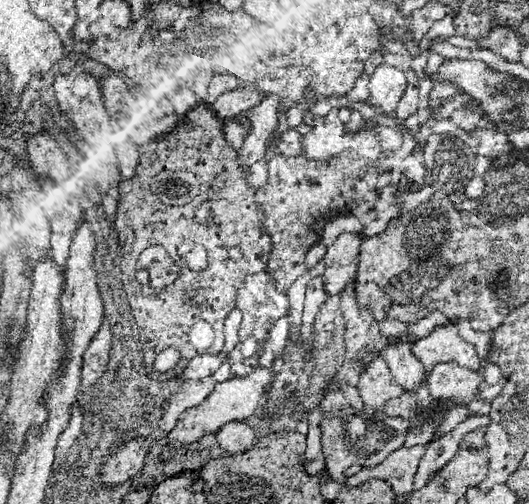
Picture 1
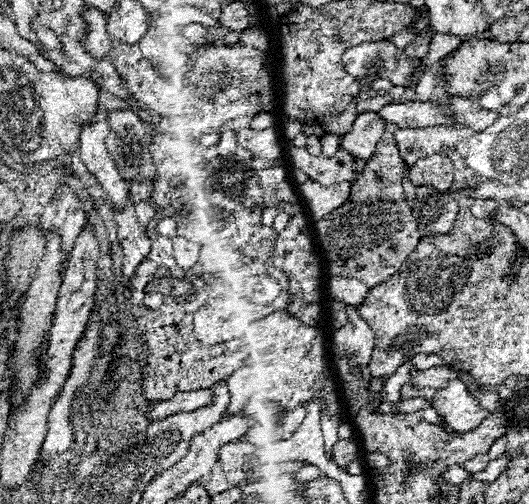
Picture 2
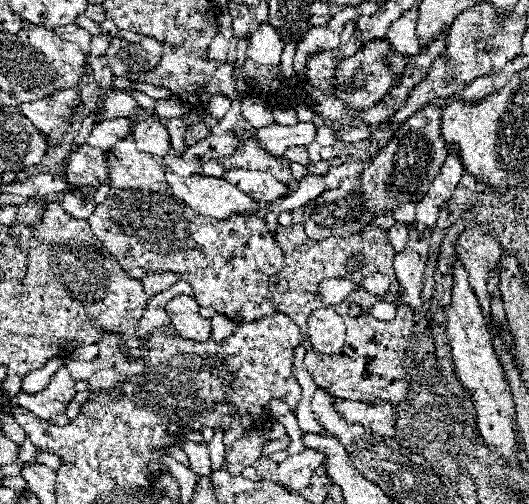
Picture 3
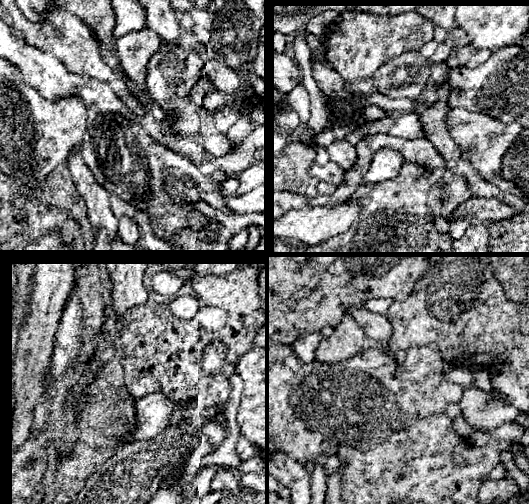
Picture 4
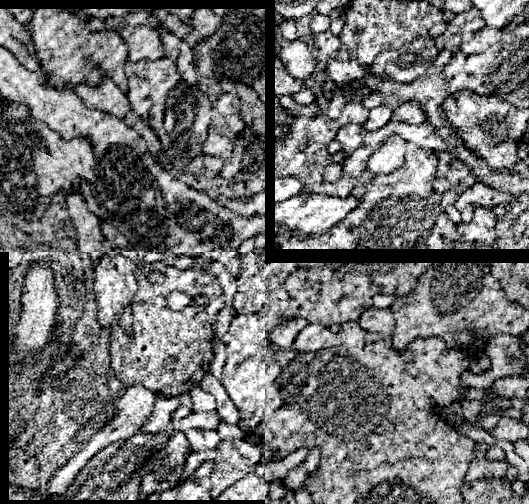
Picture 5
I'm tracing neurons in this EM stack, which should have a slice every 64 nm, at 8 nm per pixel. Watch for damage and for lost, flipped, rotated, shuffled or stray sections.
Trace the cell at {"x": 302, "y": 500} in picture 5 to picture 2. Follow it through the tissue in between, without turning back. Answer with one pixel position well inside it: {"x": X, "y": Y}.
{"x": 329, "y": 425}

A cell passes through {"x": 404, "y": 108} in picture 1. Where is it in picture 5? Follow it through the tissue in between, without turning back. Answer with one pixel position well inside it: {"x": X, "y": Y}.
{"x": 399, "y": 228}

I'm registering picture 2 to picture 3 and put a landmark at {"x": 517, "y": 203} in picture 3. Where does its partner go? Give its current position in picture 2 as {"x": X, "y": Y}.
{"x": 24, "y": 193}

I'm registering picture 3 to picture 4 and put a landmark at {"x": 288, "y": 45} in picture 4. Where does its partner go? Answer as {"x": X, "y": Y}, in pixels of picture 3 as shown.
{"x": 250, "y": 25}

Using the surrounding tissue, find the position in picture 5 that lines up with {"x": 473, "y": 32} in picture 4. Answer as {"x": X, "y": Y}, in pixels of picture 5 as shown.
{"x": 482, "y": 14}

